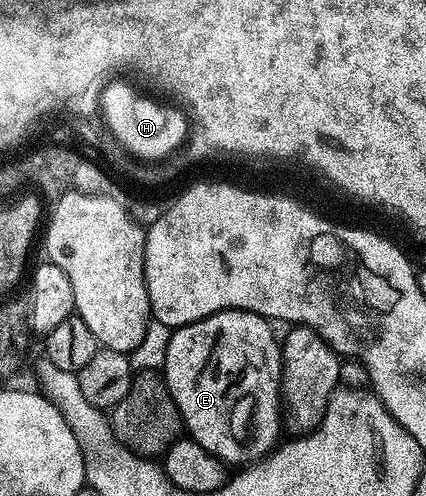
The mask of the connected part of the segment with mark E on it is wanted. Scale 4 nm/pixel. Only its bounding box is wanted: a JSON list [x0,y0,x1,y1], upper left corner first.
[162,309,284,467]

